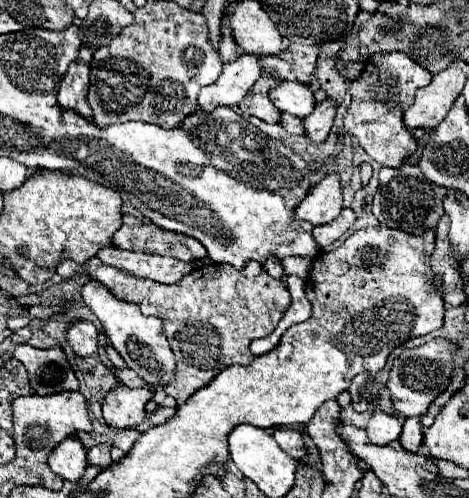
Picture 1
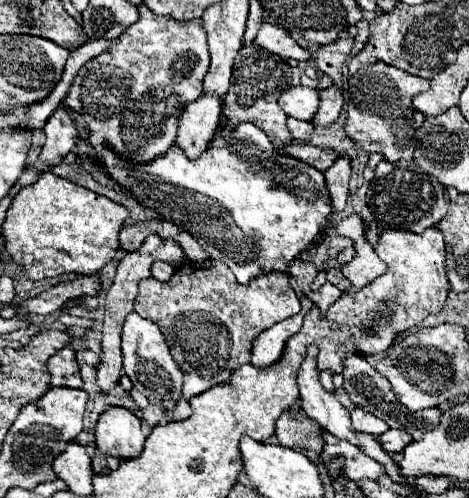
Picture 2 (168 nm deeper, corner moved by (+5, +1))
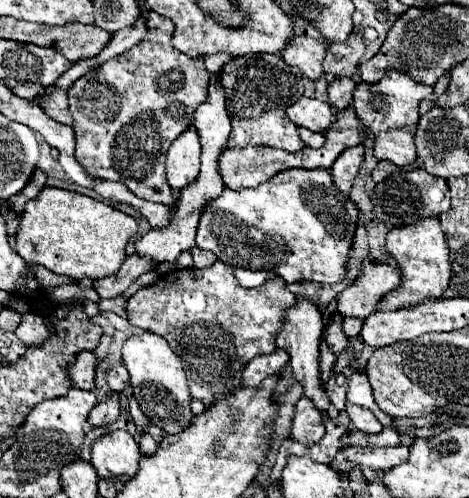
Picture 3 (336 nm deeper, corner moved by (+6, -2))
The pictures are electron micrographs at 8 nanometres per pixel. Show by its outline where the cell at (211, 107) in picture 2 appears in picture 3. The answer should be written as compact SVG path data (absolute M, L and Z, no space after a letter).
M192 125L190 131L184 131L176 143L168 149L166 155L166 177L168 185L174 191L182 191L188 187L200 171L200 139L196 135L196 127Z

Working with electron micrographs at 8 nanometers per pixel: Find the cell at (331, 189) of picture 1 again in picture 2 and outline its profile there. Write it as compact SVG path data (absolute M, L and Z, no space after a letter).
M341 156L325 170L325 184L329 188L329 200L333 212L341 212L347 202L347 188L349 188L349 176L351 176L351 164L347 156Z

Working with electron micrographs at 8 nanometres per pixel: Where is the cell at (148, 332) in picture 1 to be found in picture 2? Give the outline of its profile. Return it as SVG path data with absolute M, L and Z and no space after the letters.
M131 312L123 324L121 348L123 348L123 372L131 378L133 386L139 392L143 392L149 398L149 402L161 406L163 410L173 408L177 398L181 396L183 372L179 364L173 360L173 356L169 354L161 328L155 322L141 318L137 312Z

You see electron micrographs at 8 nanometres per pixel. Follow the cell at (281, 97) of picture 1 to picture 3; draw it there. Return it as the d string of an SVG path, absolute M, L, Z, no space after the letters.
M308 97L298 99L292 107L288 107L288 117L298 127L318 131L318 133L324 133L338 121L336 109L332 105Z

